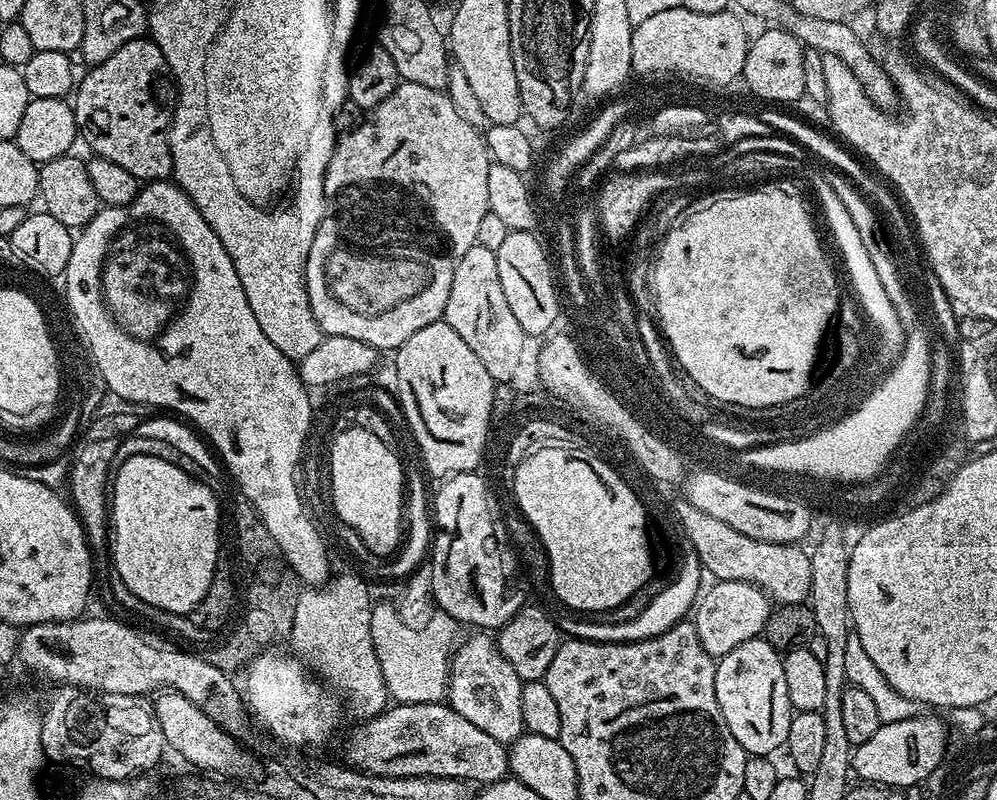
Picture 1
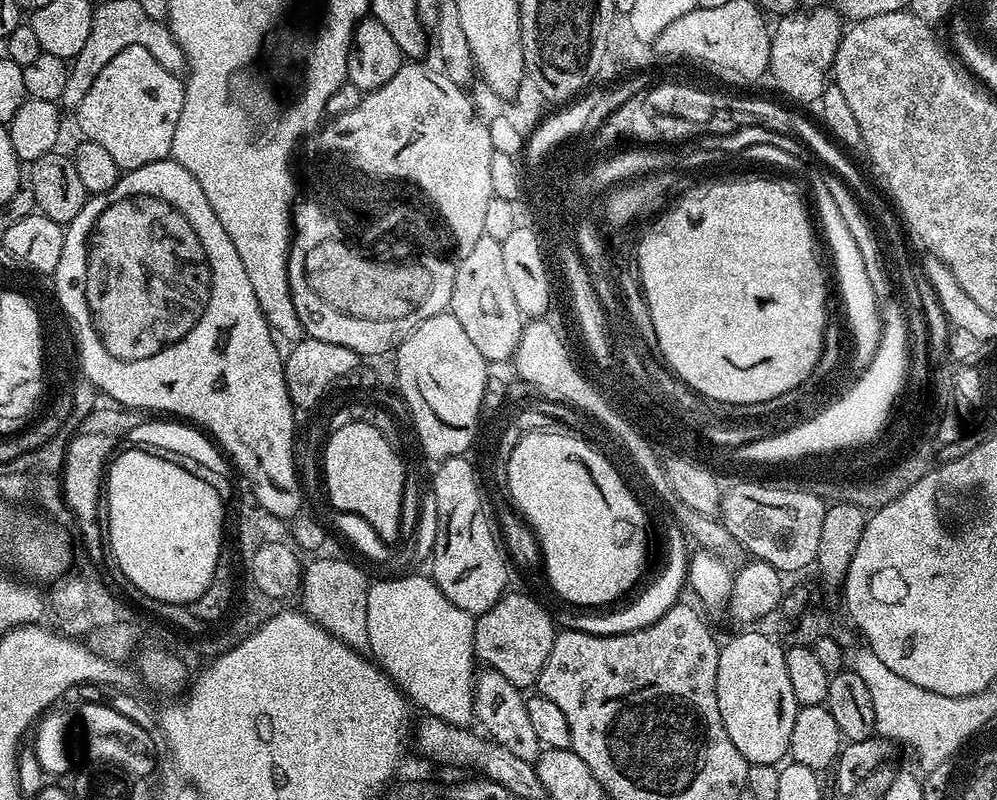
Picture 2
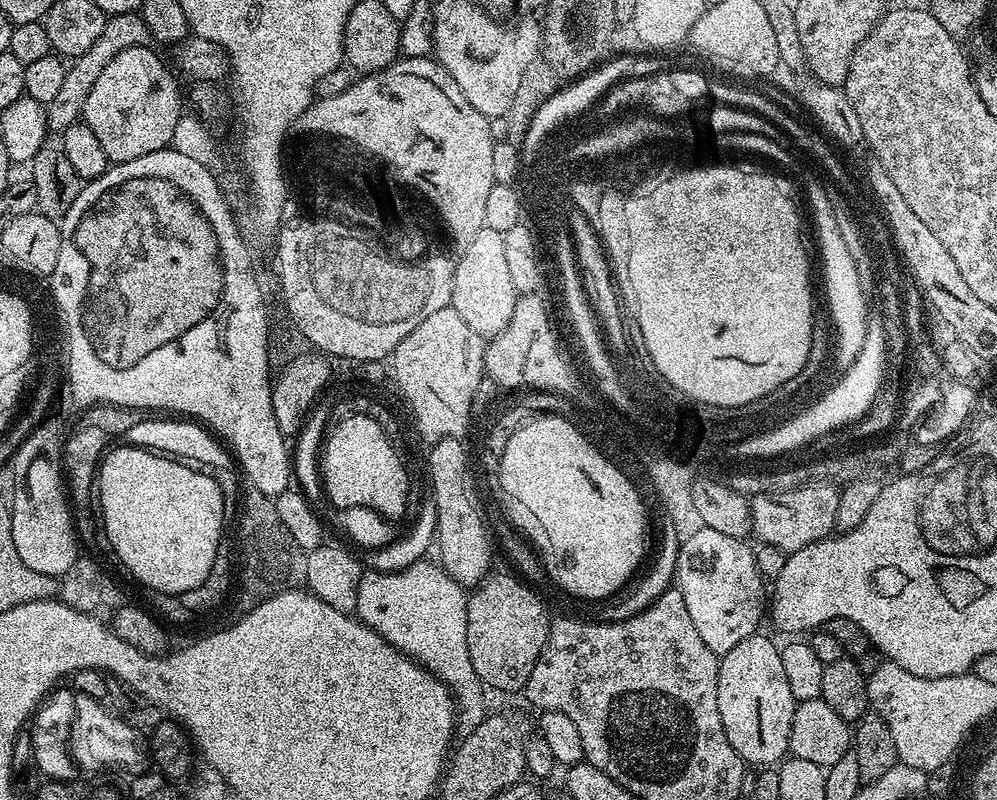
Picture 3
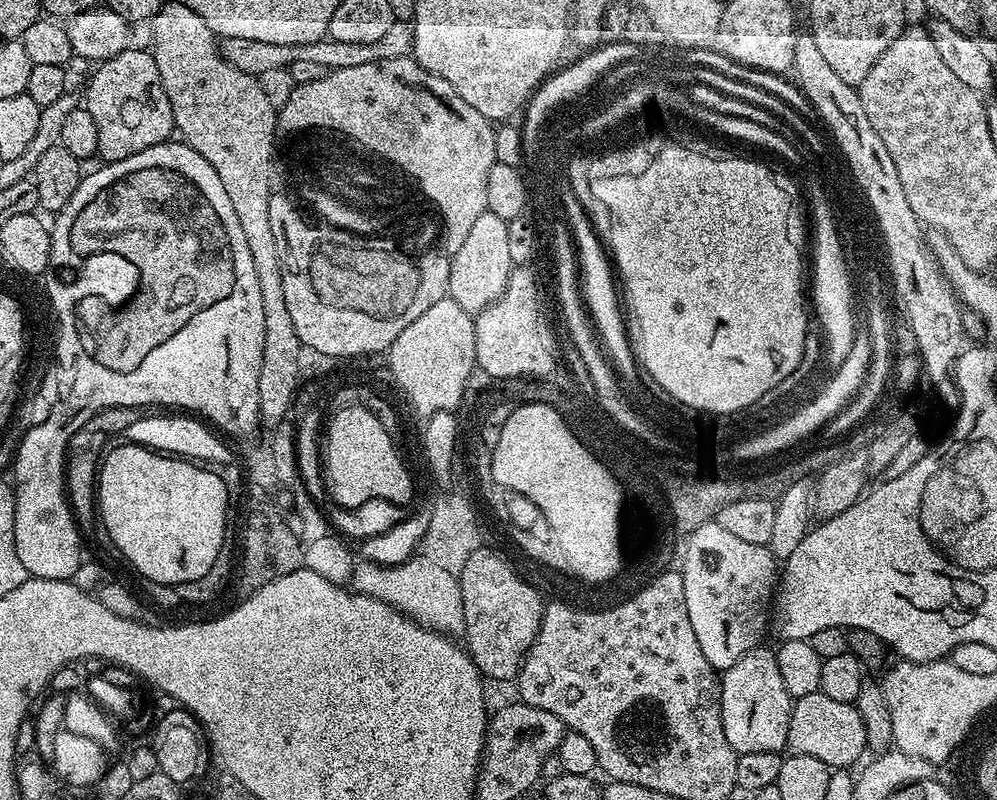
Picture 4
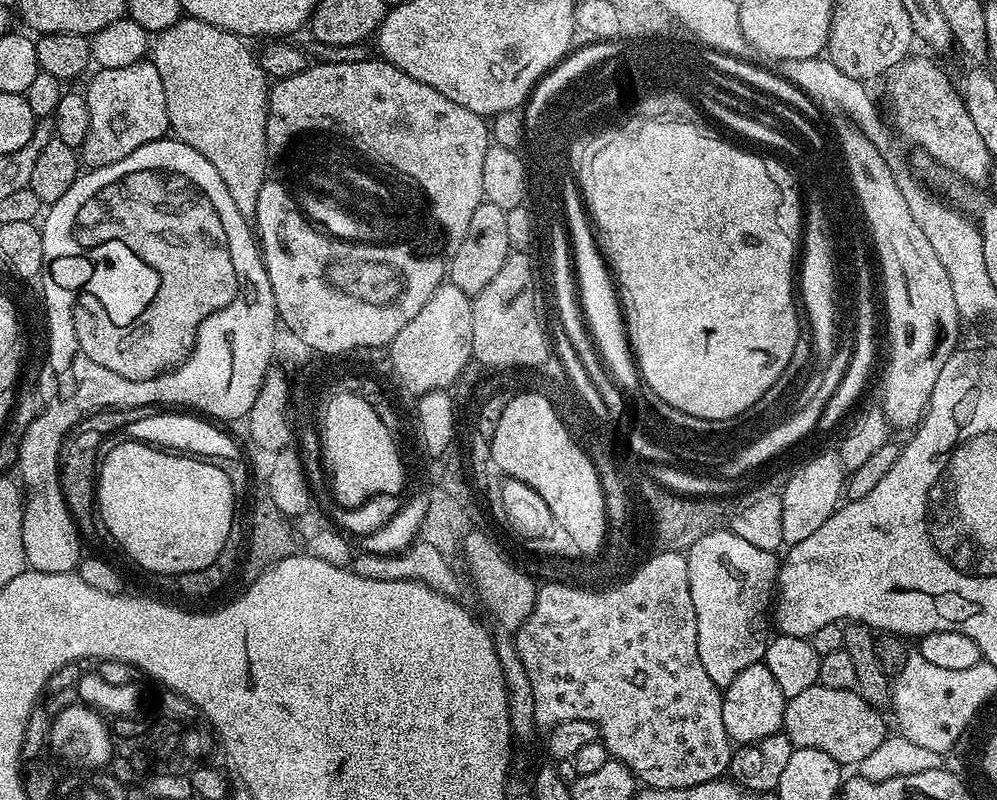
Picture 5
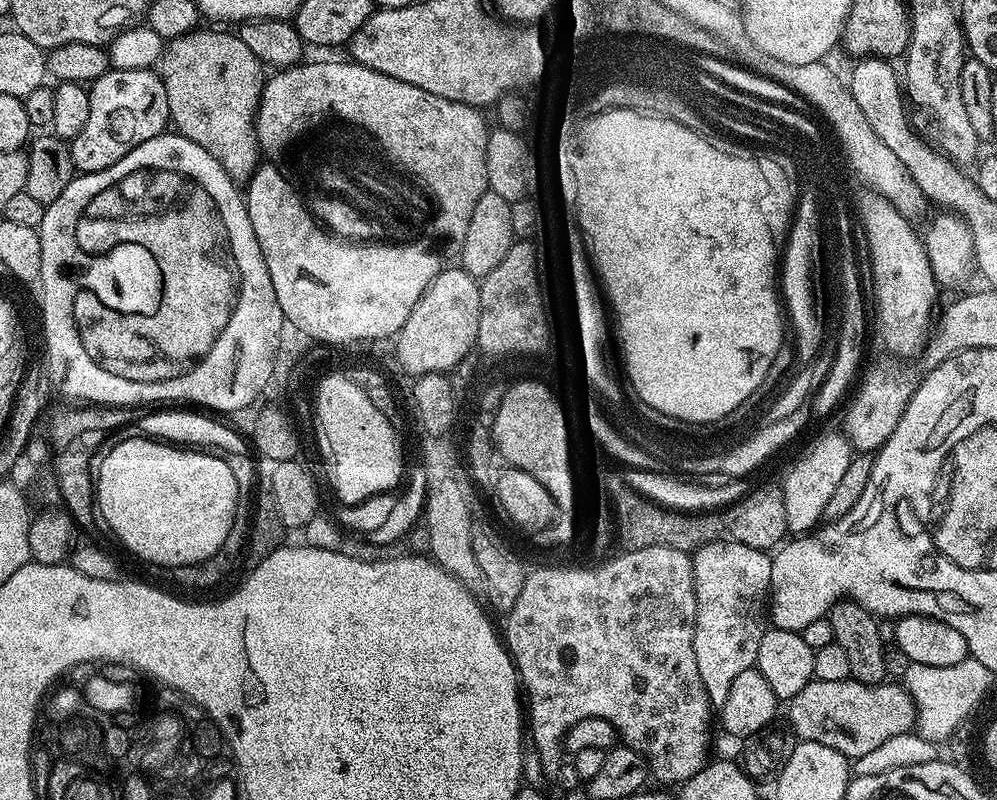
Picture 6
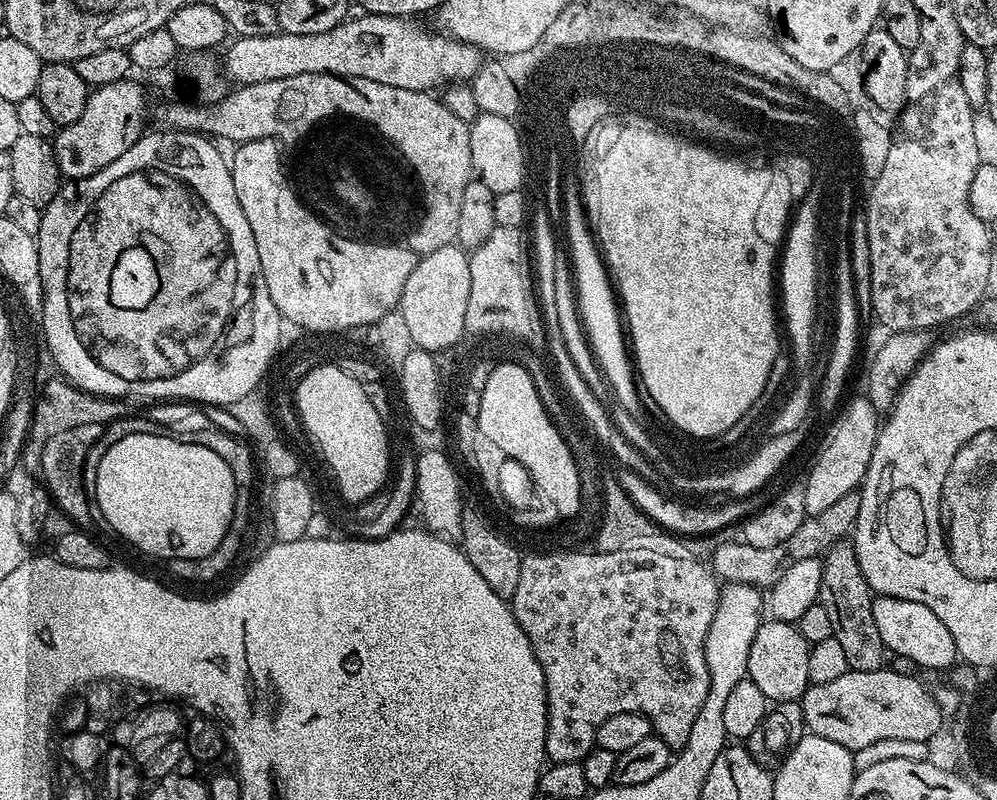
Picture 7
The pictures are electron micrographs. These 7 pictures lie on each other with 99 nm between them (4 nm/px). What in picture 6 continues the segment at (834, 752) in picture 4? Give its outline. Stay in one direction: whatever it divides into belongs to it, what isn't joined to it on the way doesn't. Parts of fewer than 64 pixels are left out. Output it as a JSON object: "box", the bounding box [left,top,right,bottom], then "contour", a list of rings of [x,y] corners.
{"box":[786,678,916,758],"contour":[[[813,678],[806,686],[802,686],[802,690],[798,690],[798,694],[794,694],[792,700],[787,701],[786,708],[788,720],[800,740],[822,742],[822,746],[830,746],[830,750],[838,750],[838,754],[849,758],[867,754],[886,742],[886,738],[898,738],[916,728],[916,704],[908,689],[896,682],[863,684],[851,678],[842,682],[822,682]]]}

